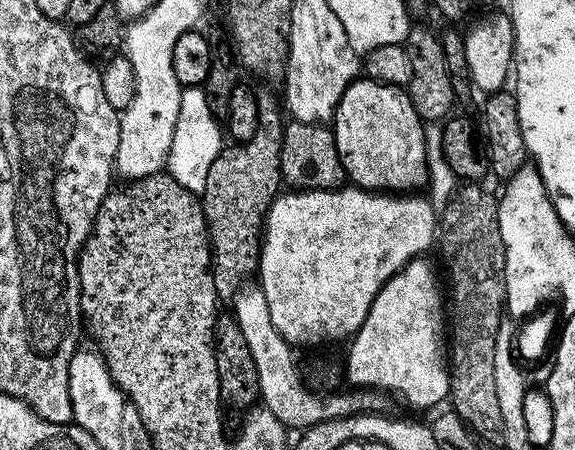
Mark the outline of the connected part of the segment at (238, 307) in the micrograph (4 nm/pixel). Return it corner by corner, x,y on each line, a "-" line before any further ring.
250,280
239,286
232,299
232,305
234,318
240,324
240,332
244,332
248,348
252,352
252,361
256,364
261,405
270,410
273,416
280,420
280,424
291,431
302,432
309,427
322,426
338,420
334,418
350,420
355,416
362,416
358,414
370,416
375,413
373,410
385,408
387,395
369,388
346,388
335,393
316,393
307,389
303,381
303,371
298,362
294,363
295,351
290,343
284,340
284,336
276,332
276,324
272,324
272,315
268,312
268,300
264,300
264,292
257,281

